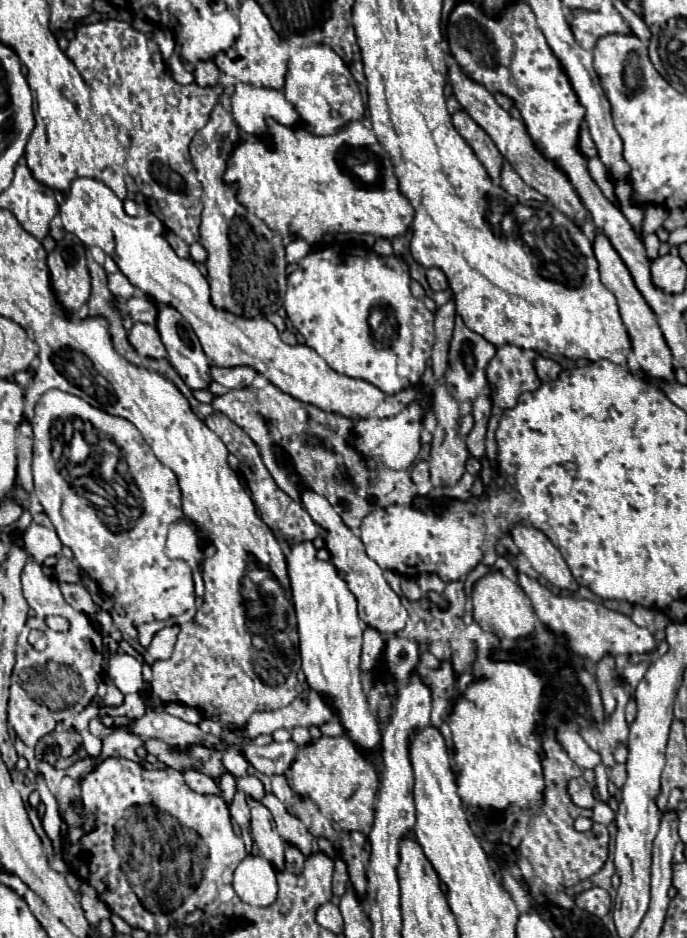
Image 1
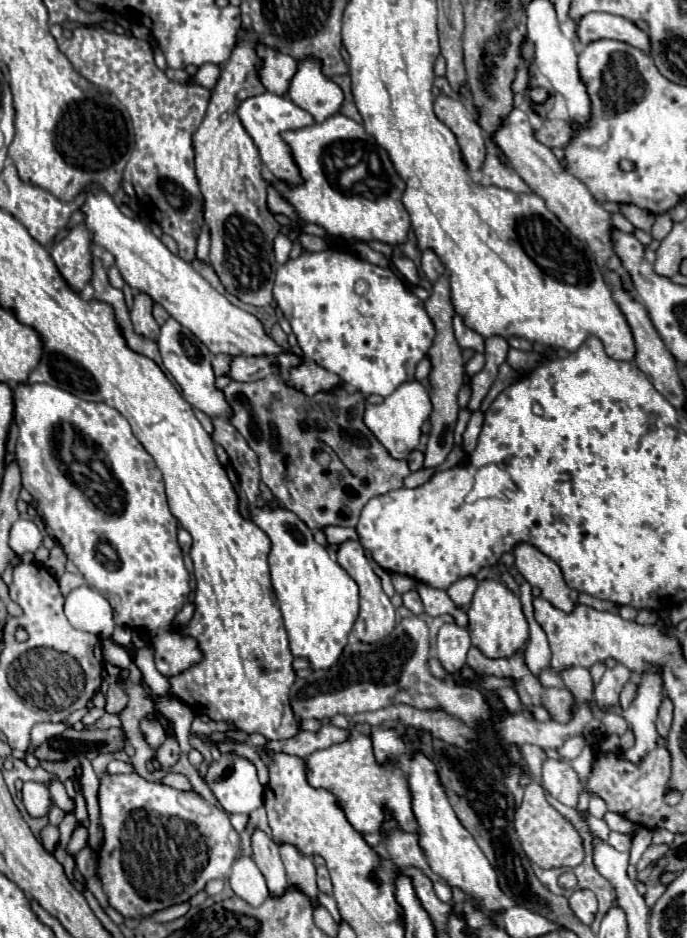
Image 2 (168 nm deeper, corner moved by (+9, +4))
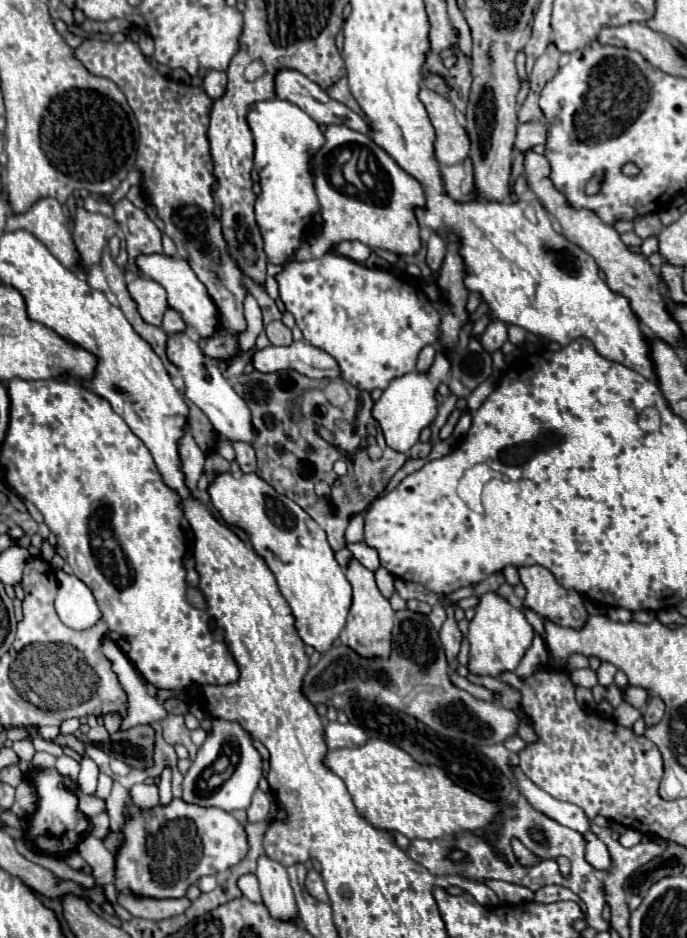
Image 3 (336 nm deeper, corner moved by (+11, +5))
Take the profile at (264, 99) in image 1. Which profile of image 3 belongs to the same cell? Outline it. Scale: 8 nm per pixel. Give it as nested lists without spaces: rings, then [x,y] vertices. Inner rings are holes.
[[[281,98],[253,104],[249,108],[247,120],[255,138],[255,170],[259,172],[259,186],[261,186],[261,194],[255,200],[255,220],[263,236],[263,248],[267,260],[273,264],[285,264],[299,250],[303,228],[321,210],[319,200],[315,196],[311,158],[325,144],[325,136],[321,132],[321,126],[311,116],[307,116],[299,106]]]

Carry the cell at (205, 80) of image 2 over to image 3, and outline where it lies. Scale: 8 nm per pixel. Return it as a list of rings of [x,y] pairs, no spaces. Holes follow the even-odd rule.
[[[211,70],[211,72],[205,76],[205,80],[203,80],[203,88],[205,88],[205,92],[207,92],[213,100],[221,98],[221,96],[225,94],[225,88],[227,88],[227,74],[225,74],[225,72]]]

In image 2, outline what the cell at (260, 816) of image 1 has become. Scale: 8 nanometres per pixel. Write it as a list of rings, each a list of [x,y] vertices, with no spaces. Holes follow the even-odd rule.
[[[255,829],[251,835],[251,847],[253,847],[253,861],[257,863],[259,871],[265,875],[271,895],[281,895],[289,885],[289,881],[275,841],[269,835],[265,835],[261,829]]]

